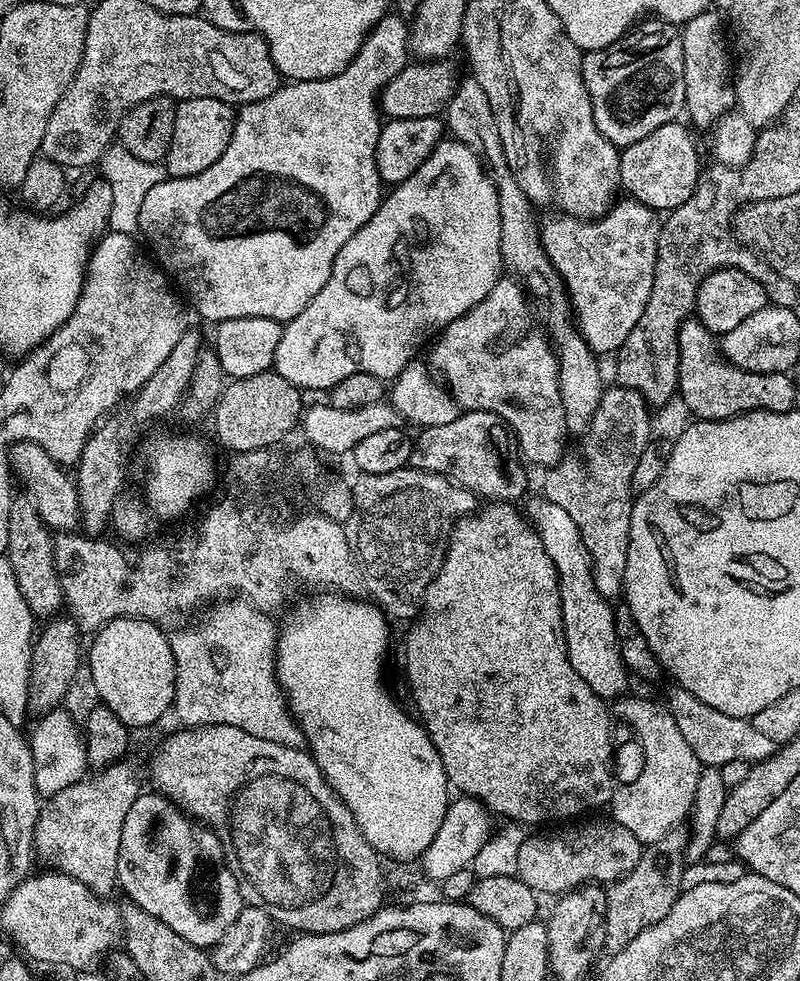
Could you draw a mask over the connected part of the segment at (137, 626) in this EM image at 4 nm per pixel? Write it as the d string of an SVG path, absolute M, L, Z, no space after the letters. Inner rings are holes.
M120 616L111 620L105 628L100 629L91 637L92 645L86 648L86 672L92 675L92 684L96 687L99 703L104 704L129 729L148 728L156 724L164 715L169 715L174 698L176 685L176 663L172 653L172 641L166 635L165 629L158 624L151 624L148 620L137 620L134 616Z

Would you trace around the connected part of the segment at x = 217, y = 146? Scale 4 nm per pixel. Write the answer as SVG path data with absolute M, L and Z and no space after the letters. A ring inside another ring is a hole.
M190 98L179 101L174 114L174 132L170 138L170 150L162 161L164 171L172 178L190 178L202 174L230 146L234 134L237 109L218 98Z

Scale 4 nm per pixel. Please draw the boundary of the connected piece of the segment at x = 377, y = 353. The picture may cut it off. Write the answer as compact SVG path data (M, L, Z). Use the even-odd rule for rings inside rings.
M455 138L441 140L432 156L406 182L395 185L389 192L392 193L381 199L380 208L370 222L338 250L326 286L314 294L302 314L283 325L284 333L272 368L301 390L326 392L354 373L395 379L408 363L417 359L416 351L424 343L427 345L450 322L478 306L502 279L498 190L470 146Z

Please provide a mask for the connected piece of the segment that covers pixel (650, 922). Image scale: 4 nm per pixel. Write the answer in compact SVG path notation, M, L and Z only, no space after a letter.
M684 826L670 830L670 834L662 834L658 842L647 845L641 851L638 866L634 866L630 874L617 880L607 889L608 905L604 923L604 946L609 953L615 954L626 946L630 946L630 942L634 942L634 938L638 938L642 930L662 922L662 918L670 914L674 902L680 897L685 887L684 852L687 850L688 840L689 829Z

